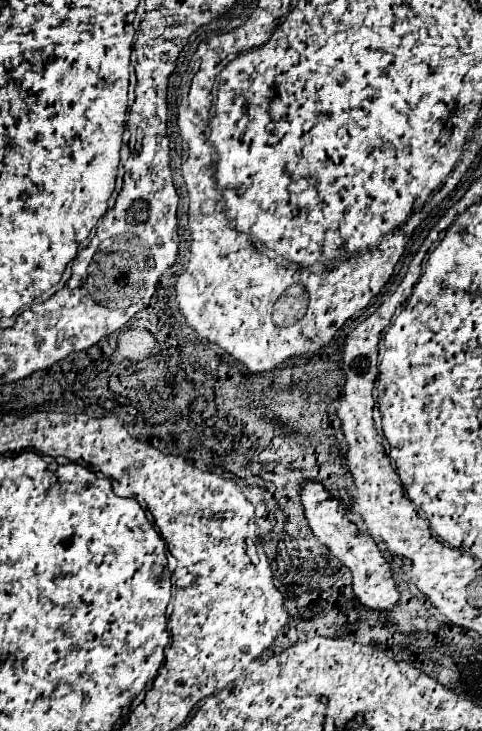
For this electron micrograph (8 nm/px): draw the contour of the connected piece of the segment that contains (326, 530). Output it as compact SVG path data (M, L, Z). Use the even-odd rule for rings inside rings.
M305 481L303 489L301 489L301 501L303 501L303 507L305 507L305 517L309 521L309 527L315 533L315 537L329 547L331 555L341 559L341 563L351 569L353 591L359 597L359 601L365 607L371 607L371 609L377 609L377 611L393 611L395 605L399 603L399 591L395 587L391 567L385 561L385 557L381 555L373 537L365 537L365 535L359 533L359 529L347 519L339 501L333 499L321 483Z

